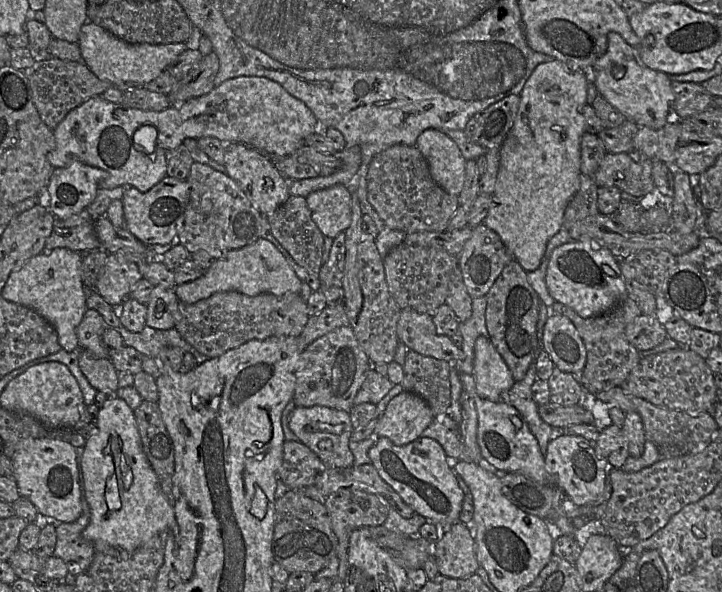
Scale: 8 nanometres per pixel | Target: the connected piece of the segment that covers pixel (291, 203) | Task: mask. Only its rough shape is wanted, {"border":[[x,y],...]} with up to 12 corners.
{"border":[[290,195],[267,216],[271,232],[310,275],[325,236],[306,198]]}

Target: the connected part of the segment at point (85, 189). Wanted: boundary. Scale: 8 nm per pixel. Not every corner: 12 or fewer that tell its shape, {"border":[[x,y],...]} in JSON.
{"border":[[74,160],[38,198],[57,219],[90,205],[102,169]]}

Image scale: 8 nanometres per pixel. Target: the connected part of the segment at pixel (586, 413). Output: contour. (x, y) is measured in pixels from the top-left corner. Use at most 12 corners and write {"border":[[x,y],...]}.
{"border":[[538,405],[541,419],[563,430],[593,424],[584,405]]}

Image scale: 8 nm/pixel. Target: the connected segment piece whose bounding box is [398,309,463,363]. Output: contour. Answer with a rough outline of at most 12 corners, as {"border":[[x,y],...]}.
{"border":[[402,309],[398,337],[410,350],[455,363],[463,356],[432,316]]}

